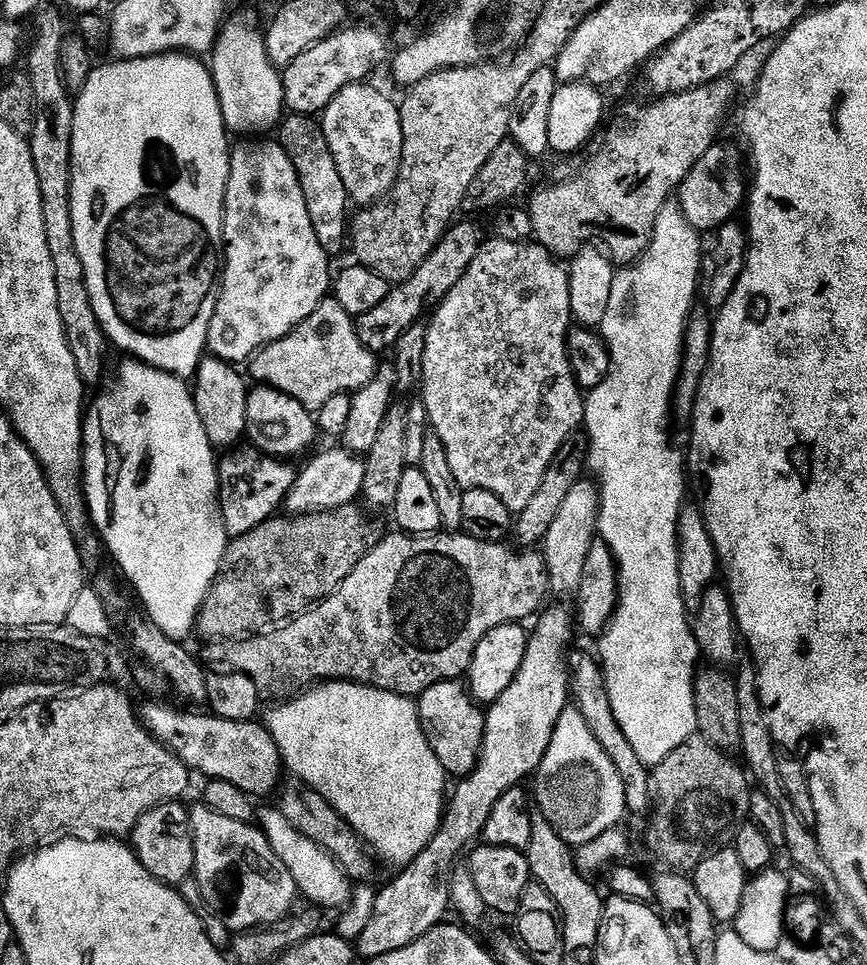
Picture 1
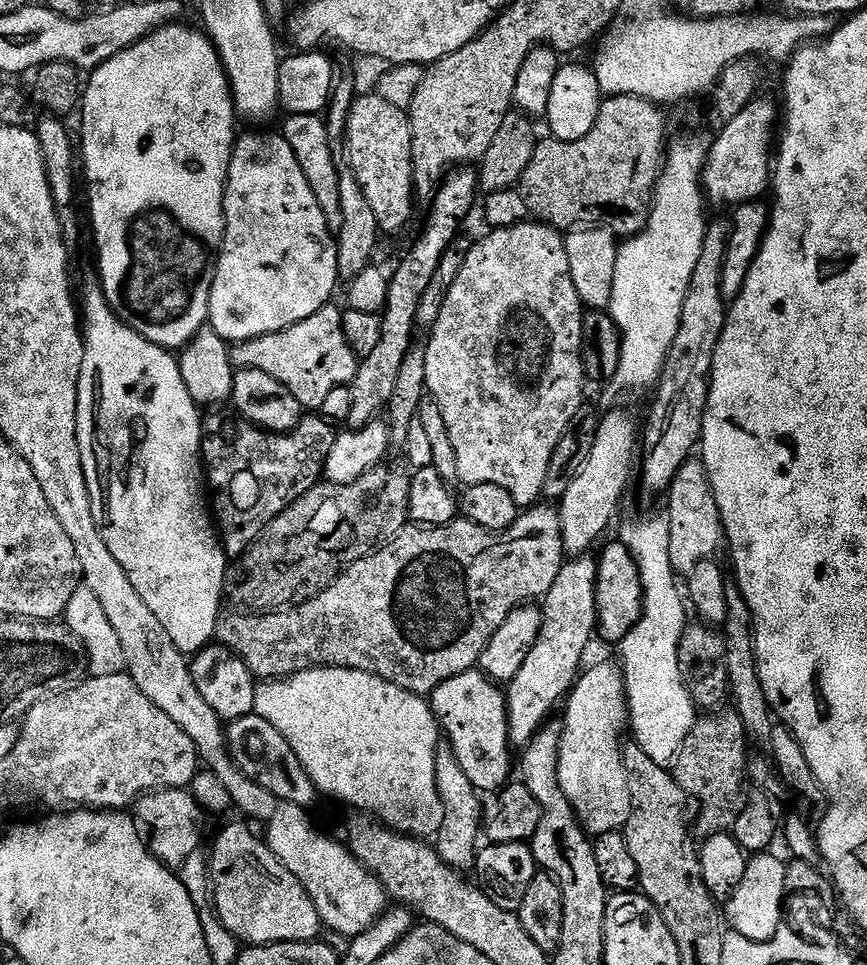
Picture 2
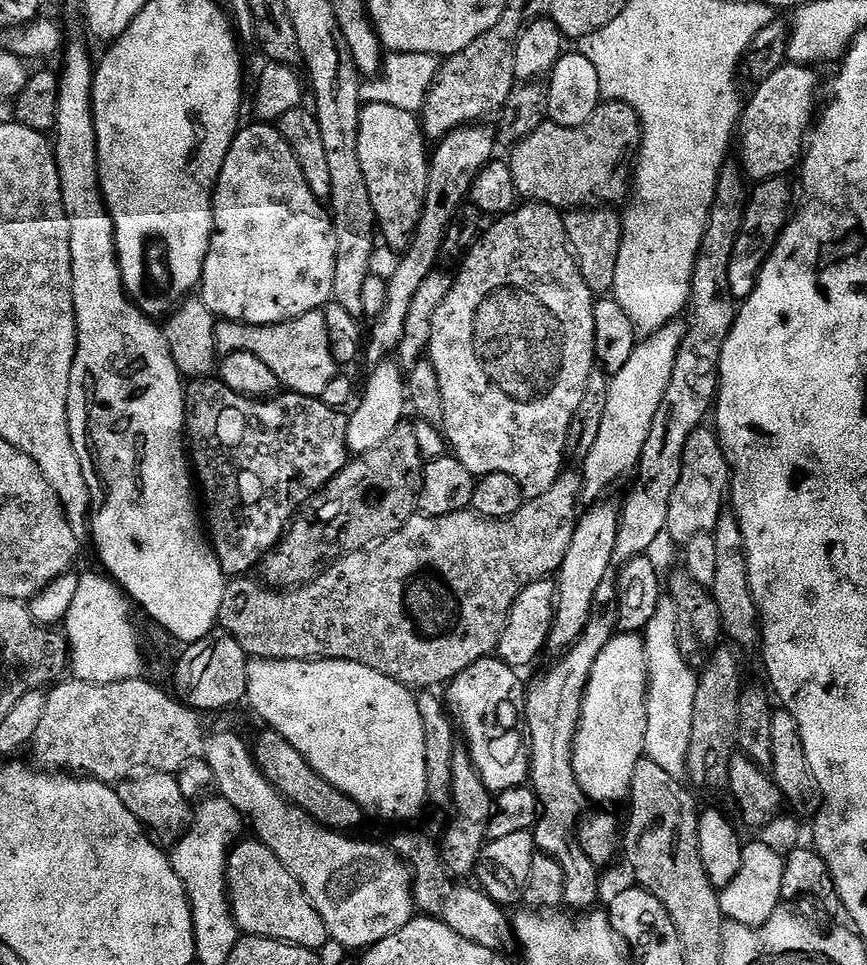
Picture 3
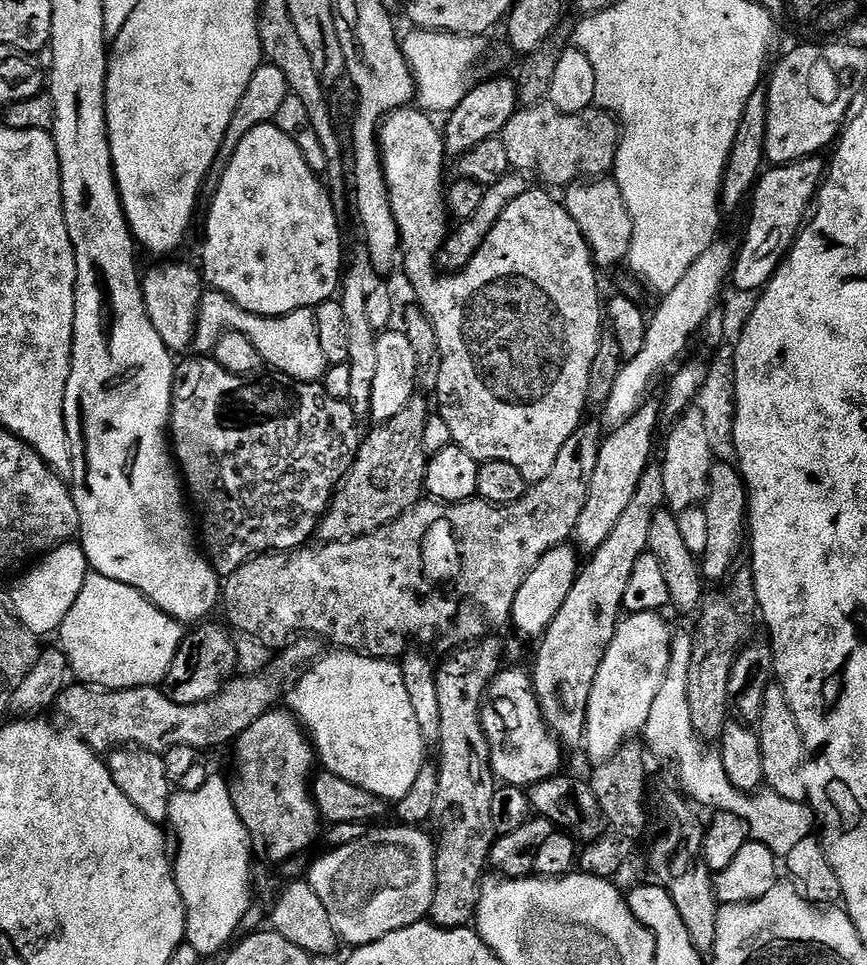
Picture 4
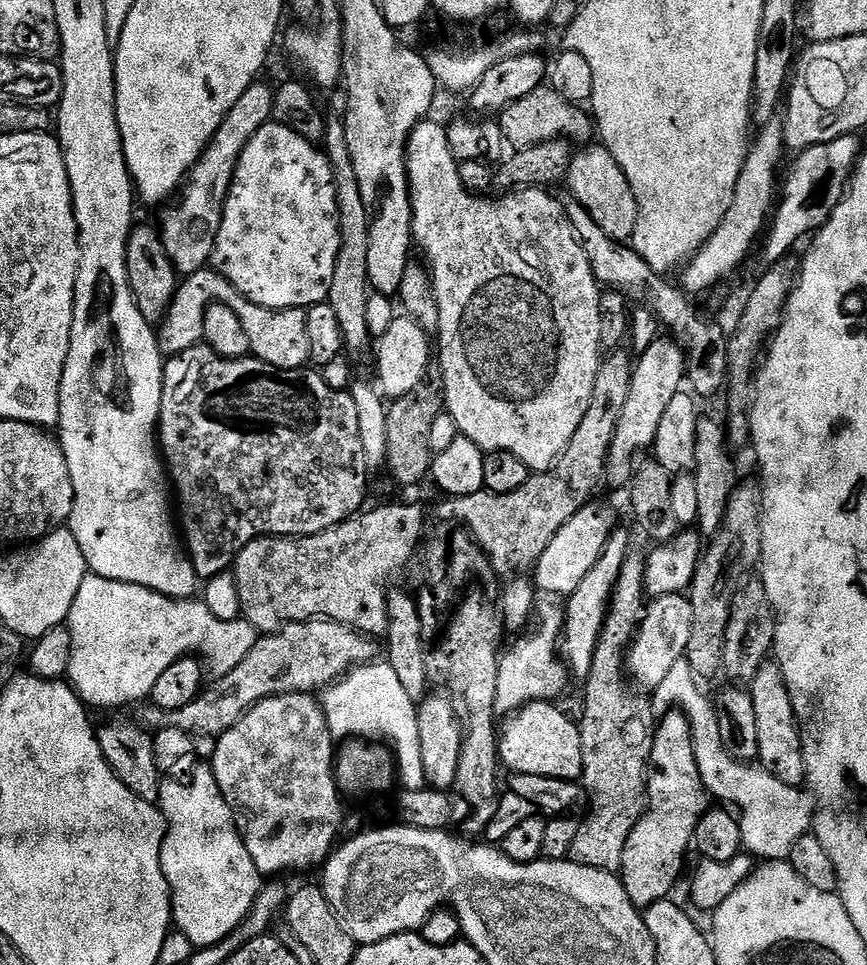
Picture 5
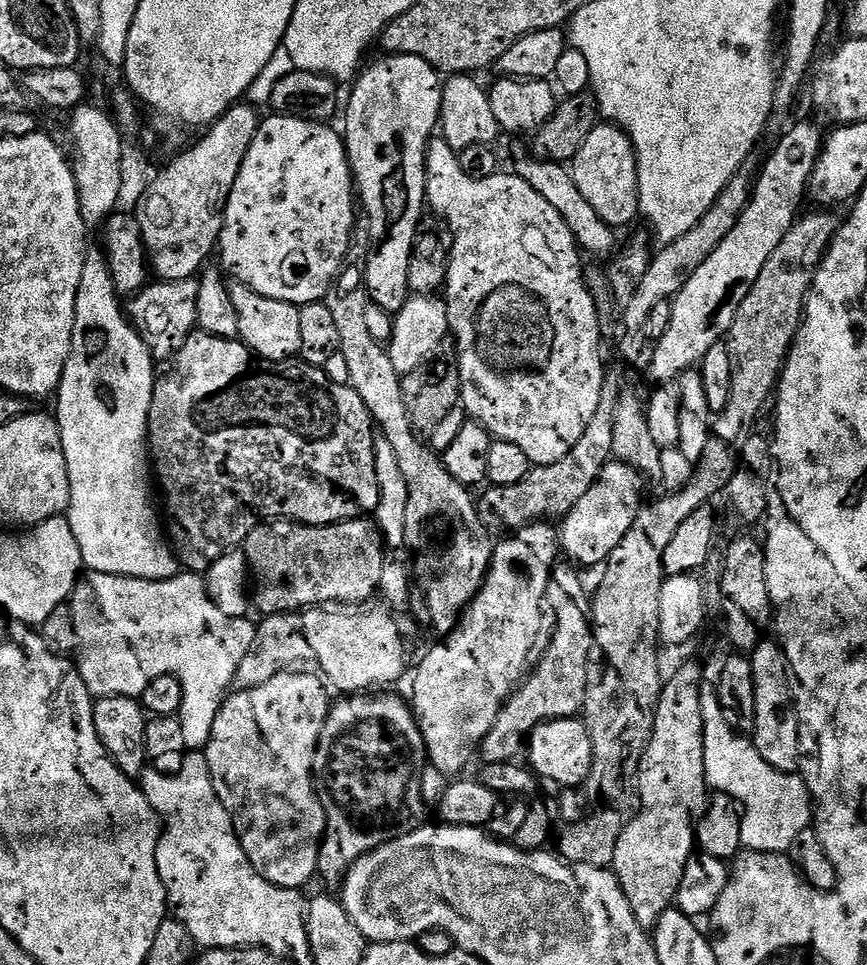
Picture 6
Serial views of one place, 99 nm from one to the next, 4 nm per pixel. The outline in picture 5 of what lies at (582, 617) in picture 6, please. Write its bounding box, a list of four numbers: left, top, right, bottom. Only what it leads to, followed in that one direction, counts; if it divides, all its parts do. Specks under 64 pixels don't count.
[494,598,570,718]

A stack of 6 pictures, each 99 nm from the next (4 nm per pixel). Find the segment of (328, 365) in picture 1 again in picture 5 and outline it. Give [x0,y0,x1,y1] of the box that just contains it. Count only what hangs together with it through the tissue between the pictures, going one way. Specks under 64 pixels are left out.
[158,266,311,370]

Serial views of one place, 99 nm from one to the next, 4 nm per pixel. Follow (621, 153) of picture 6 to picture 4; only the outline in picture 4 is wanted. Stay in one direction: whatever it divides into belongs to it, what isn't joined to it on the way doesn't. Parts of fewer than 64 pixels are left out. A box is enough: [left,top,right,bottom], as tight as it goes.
[562,178,634,269]

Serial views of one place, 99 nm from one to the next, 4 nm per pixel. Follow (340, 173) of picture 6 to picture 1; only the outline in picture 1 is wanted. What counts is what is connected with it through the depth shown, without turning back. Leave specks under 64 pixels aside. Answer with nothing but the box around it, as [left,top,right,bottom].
[207,138,334,366]

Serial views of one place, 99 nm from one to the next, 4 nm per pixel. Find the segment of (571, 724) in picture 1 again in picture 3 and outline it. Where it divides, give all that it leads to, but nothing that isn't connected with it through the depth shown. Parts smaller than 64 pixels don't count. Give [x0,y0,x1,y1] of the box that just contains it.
[572,634,648,804]

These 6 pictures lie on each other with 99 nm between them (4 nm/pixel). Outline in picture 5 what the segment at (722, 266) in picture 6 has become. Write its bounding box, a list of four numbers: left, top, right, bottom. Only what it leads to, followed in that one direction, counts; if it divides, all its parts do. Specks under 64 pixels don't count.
[606,339,688,485]

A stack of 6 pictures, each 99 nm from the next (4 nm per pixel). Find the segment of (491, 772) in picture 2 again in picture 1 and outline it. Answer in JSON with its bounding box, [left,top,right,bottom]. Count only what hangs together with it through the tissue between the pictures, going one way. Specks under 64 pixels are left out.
[418,680,485,778]

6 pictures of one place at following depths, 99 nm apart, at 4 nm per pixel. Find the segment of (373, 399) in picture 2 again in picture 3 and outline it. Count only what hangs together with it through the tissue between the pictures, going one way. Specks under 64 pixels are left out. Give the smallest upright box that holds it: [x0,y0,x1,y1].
[362,122,498,366]

